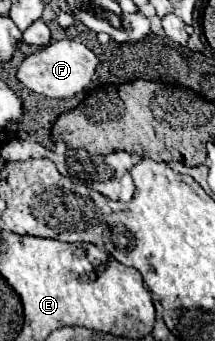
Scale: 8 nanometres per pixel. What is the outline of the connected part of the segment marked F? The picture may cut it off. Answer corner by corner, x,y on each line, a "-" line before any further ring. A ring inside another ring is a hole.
64,39
64,41
54,41
46,47
42,47
40,51
28,55
22,61
22,65
18,67
18,79
34,93
66,99
66,97
74,97
84,87
88,87
88,83
92,81
92,75
96,71
96,65
98,65
98,59
86,45

